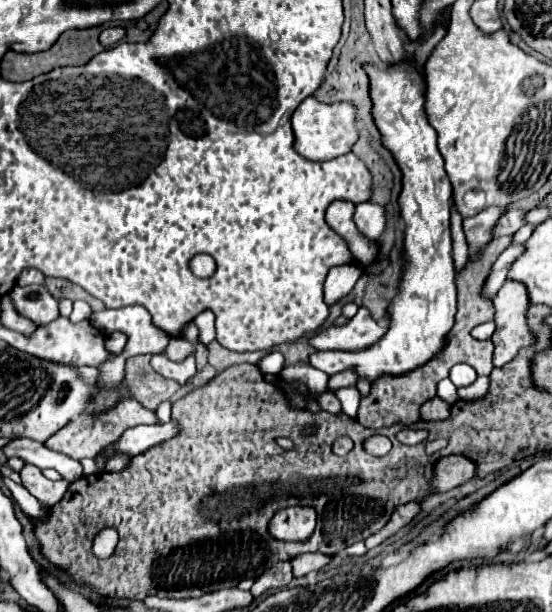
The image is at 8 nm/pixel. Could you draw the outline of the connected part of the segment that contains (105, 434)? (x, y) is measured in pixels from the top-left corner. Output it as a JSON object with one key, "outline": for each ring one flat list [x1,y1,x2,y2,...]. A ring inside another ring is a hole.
{"outline":[[122,398,114,408,106,410,106,412,82,412,78,418,70,420,58,434,50,436,44,446,54,450,54,452,62,452,66,456,70,456,72,460,82,460,82,458,96,458,102,448,114,440,118,440,118,436,136,424,154,424,154,412,144,408,138,400,134,398]]}

